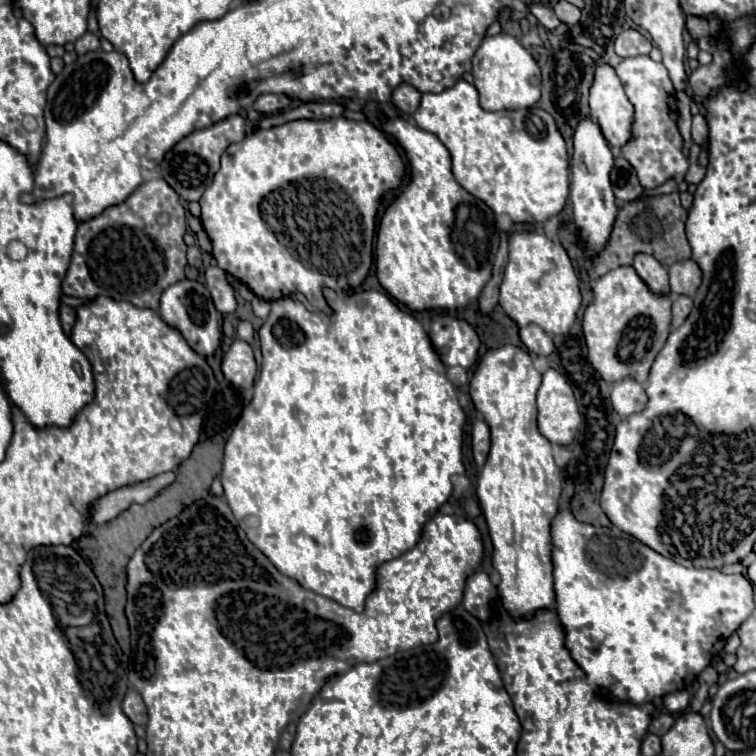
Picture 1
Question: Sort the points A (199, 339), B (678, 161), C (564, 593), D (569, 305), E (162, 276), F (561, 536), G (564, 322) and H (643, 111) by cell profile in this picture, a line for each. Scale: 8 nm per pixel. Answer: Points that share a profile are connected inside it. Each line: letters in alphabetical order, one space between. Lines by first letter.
A
B H
C F
D G
E

